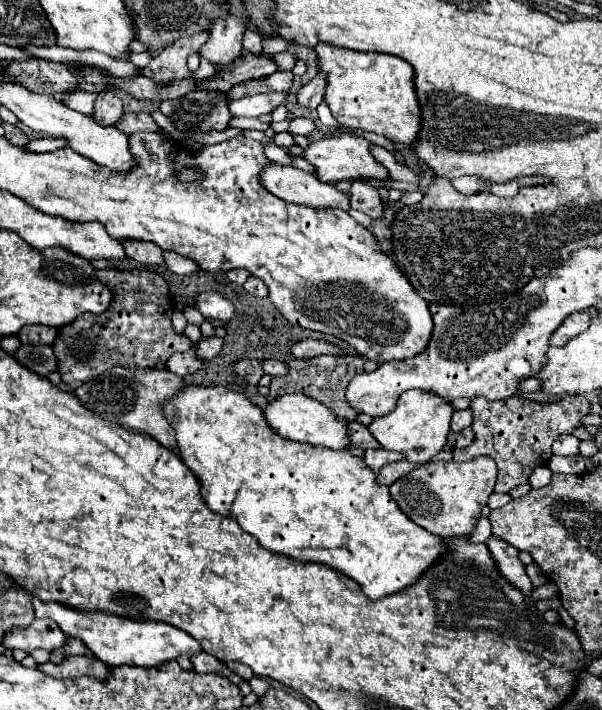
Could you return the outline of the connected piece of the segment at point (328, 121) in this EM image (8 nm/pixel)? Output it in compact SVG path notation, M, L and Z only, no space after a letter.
M323 100L317 107L317 113L319 120L334 129L340 130L340 137L326 137L326 139L320 139L320 141L312 141L302 157L314 167L314 175L322 181L322 183L334 183L334 181L350 181L350 179L358 179L358 177L376 177L380 181L386 181L388 179L388 171L386 167L382 167L380 163L376 163L376 159L370 155L368 151L368 141L362 139L362 137L356 137L348 131L340 129L338 122L332 116L332 113Z

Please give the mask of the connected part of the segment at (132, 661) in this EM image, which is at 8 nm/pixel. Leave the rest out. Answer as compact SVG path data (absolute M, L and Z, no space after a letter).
M38 597L32 599L32 605L36 609L36 617L50 617L58 623L58 627L68 637L78 637L86 643L86 647L106 665L140 665L140 667L152 667L162 665L164 661L174 661L178 657L192 657L202 653L200 643L192 639L182 629L176 629L172 625L156 623L156 621L130 621L112 617L108 613L84 613L70 607L64 607L60 603L44 603Z

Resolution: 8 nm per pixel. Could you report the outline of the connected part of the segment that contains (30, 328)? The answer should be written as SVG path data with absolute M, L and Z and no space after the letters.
M26 325L24 329L20 329L18 333L22 343L30 343L30 345L50 345L56 337L56 329L46 327L46 325Z

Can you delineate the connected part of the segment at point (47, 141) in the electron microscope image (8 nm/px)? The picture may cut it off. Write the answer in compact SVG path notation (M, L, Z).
M40 137L40 139L32 139L24 149L26 151L34 151L34 153L46 153L46 151L56 151L60 147L66 147L64 139L56 139L56 137Z

